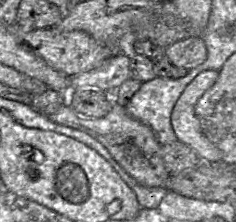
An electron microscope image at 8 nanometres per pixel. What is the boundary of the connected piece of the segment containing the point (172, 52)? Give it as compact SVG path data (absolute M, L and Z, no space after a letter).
M188 37L169 45L165 56L176 67L192 70L207 58L207 48L201 37Z

